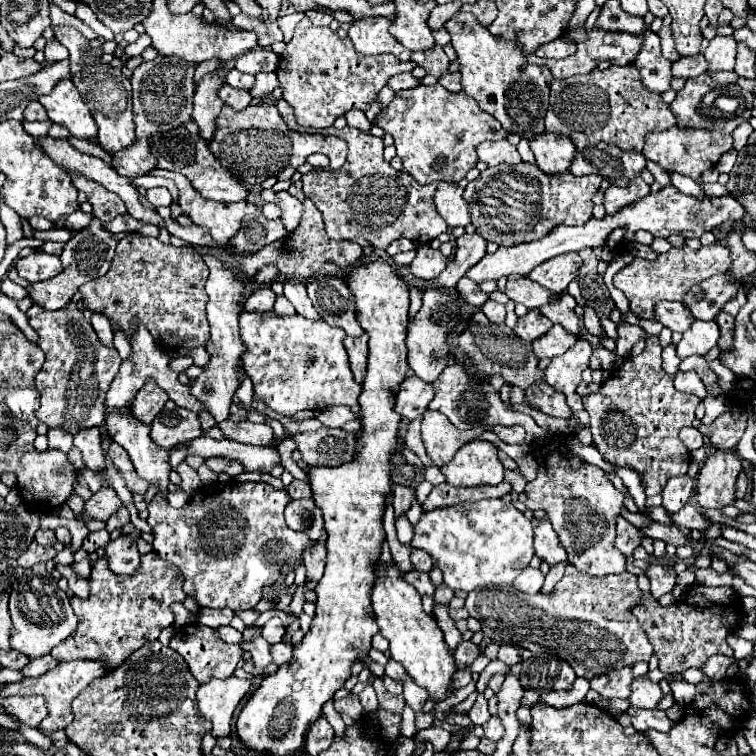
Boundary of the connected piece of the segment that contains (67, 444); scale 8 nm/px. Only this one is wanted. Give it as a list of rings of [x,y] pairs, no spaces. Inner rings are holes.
[[[50,428],[46,436],[48,436],[50,448],[62,450],[62,452],[68,452],[72,448],[72,434],[66,432],[64,428]]]

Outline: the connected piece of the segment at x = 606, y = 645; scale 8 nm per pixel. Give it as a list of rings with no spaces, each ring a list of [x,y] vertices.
[[[568,564],[564,578],[548,596],[542,592],[524,594],[510,584],[478,588],[468,594],[466,610],[482,624],[488,640],[506,642],[530,652],[552,652],[566,660],[576,676],[592,680],[598,674],[650,660],[652,646],[632,616],[638,594],[636,576],[630,572],[594,578]]]

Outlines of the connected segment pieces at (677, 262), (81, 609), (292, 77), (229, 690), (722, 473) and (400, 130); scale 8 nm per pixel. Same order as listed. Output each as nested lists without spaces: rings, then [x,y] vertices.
[[[710,244],[702,246],[700,250],[690,250],[688,246],[684,248],[672,248],[666,254],[660,254],[658,260],[640,260],[634,258],[634,262],[626,268],[622,268],[614,276],[614,286],[624,292],[624,296],[630,300],[630,310],[638,318],[654,320],[654,304],[660,300],[682,300],[686,290],[690,290],[694,284],[714,276],[714,274],[724,274],[730,268],[730,252],[722,244]]]
[[[156,552],[142,554],[140,566],[132,576],[114,574],[108,568],[108,560],[98,558],[92,562],[90,596],[86,600],[78,596],[70,598],[70,606],[78,616],[78,628],[50,654],[60,662],[72,658],[92,658],[108,662],[110,668],[118,668],[134,650],[156,640],[162,628],[174,622],[170,604],[186,598],[182,584],[182,572],[174,564],[164,562]]]
[[[304,18],[296,26],[290,44],[286,44],[276,72],[282,98],[292,106],[296,122],[304,128],[324,130],[330,128],[338,116],[344,116],[352,108],[366,112],[392,76],[412,72],[414,66],[416,62],[402,62],[392,54],[362,56],[354,50],[350,38],[342,40],[330,28],[312,26],[312,22]]]
[[[212,678],[198,688],[198,710],[212,722],[212,734],[216,738],[230,736],[230,722],[236,706],[250,690],[250,680]]]
[[[716,450],[706,458],[696,480],[696,502],[700,512],[734,504],[736,478],[740,470],[740,458],[734,452]]]
[[[440,84],[434,86],[416,86],[410,90],[396,92],[394,100],[384,108],[376,118],[374,124],[382,128],[384,132],[390,132],[394,136],[396,156],[404,162],[404,170],[418,182],[418,184],[432,184],[432,182],[460,182],[468,170],[472,170],[478,162],[476,146],[484,140],[504,140],[510,132],[502,128],[502,124],[478,108],[478,102],[470,98],[466,92],[448,92]]]

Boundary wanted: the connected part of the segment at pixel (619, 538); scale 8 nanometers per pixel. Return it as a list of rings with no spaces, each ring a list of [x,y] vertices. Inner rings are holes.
[[[618,516],[618,520],[616,520],[616,530],[618,530],[618,532],[616,532],[614,546],[616,546],[624,556],[630,556],[632,550],[634,550],[636,546],[640,546],[644,534],[642,534],[634,524],[630,524],[628,520],[624,520],[622,516]]]

